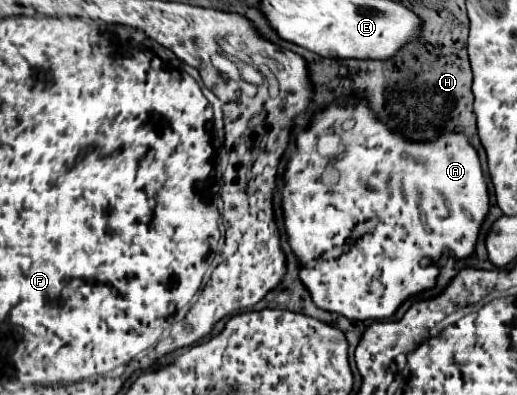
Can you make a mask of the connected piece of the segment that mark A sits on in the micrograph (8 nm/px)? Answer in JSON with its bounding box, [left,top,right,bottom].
[282,102,488,320]

